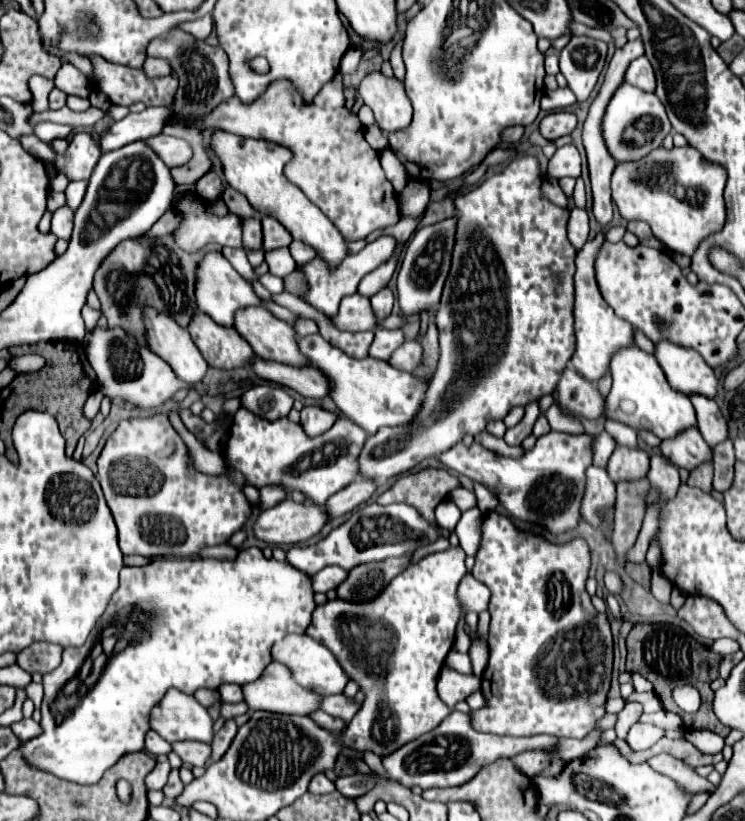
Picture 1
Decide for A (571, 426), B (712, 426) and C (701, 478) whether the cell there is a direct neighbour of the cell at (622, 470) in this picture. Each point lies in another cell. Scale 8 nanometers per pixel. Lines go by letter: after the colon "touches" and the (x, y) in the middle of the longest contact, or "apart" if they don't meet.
A: apart
B: apart
C: apart

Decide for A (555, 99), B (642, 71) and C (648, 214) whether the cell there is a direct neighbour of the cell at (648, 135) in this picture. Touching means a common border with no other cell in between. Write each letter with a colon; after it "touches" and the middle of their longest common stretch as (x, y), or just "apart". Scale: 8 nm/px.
A: apart
B: touches (638, 87)
C: touches (640, 159)

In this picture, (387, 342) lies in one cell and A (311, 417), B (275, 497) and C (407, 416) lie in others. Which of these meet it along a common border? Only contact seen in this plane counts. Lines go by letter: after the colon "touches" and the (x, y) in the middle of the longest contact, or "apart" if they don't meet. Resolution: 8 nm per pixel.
A: apart
B: apart
C: touches (377, 358)

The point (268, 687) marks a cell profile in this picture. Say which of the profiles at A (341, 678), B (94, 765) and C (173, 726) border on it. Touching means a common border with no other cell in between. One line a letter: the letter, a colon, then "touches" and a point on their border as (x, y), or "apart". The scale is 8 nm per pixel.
A: touches (296, 680)
B: touches (260, 675)
C: apart

